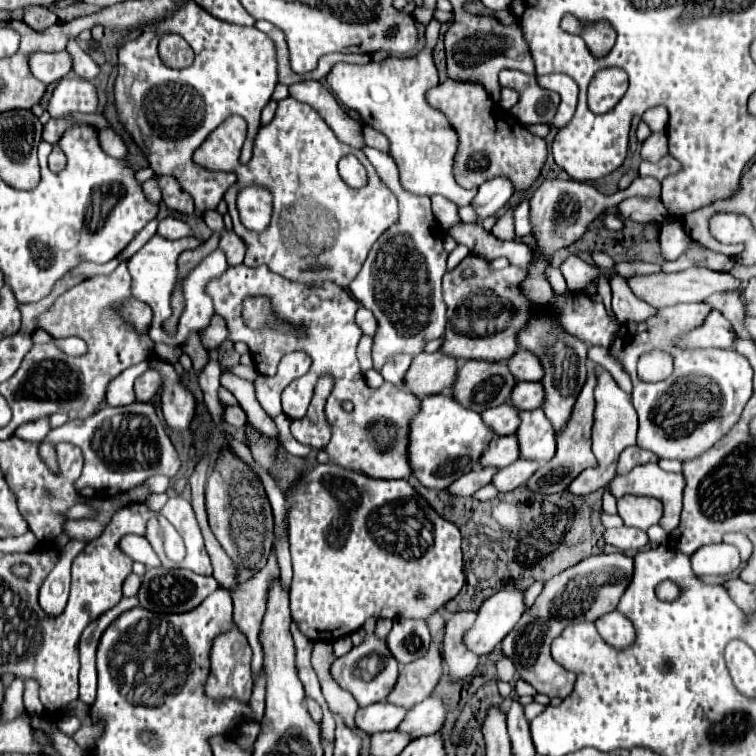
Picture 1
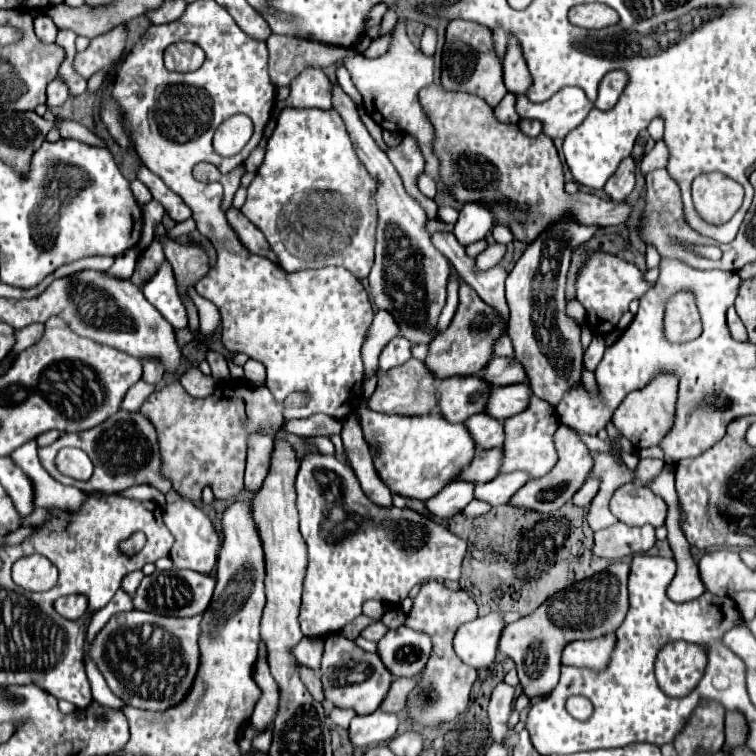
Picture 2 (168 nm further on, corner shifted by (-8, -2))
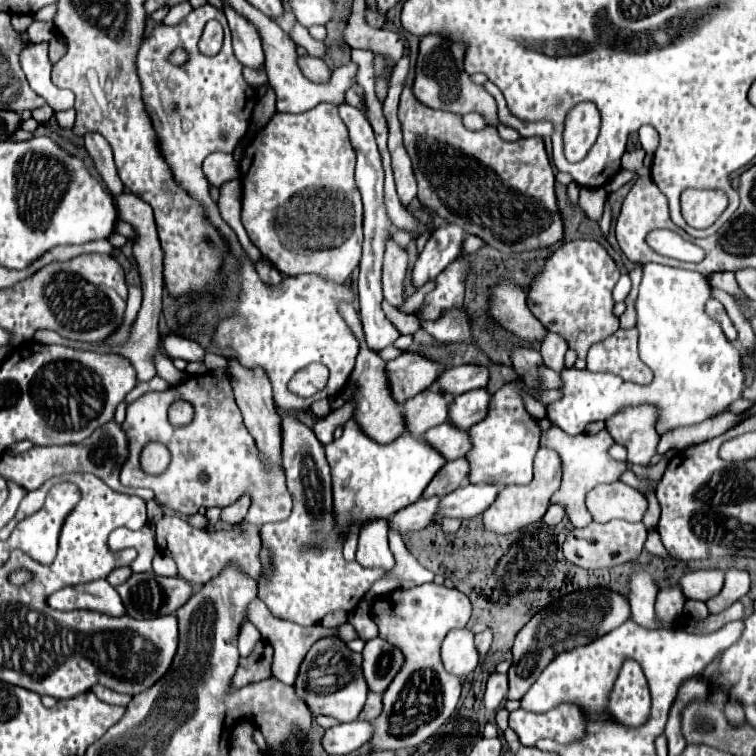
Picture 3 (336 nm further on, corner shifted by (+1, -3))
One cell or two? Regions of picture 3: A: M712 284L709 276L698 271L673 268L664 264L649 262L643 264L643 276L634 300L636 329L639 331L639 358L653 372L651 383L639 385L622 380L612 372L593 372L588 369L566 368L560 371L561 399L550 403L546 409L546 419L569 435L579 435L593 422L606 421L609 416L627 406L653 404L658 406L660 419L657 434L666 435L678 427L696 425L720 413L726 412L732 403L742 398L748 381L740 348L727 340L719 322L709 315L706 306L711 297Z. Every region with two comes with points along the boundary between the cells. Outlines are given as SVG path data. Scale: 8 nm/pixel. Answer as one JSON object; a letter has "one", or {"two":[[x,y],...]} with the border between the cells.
{"A":"one"}

